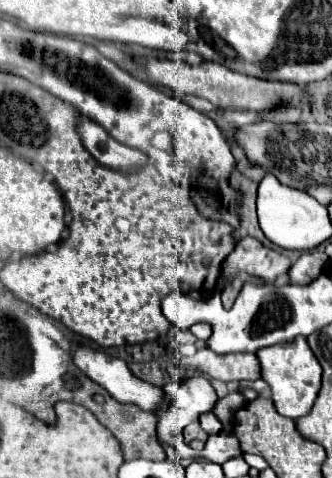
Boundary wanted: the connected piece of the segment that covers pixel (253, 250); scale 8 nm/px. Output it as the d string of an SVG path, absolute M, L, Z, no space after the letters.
M243 237L223 263L223 269L229 275L229 279L233 279L237 271L247 271L249 275L273 281L279 275L287 275L291 265L291 259L281 255L279 251L265 247L255 237Z

